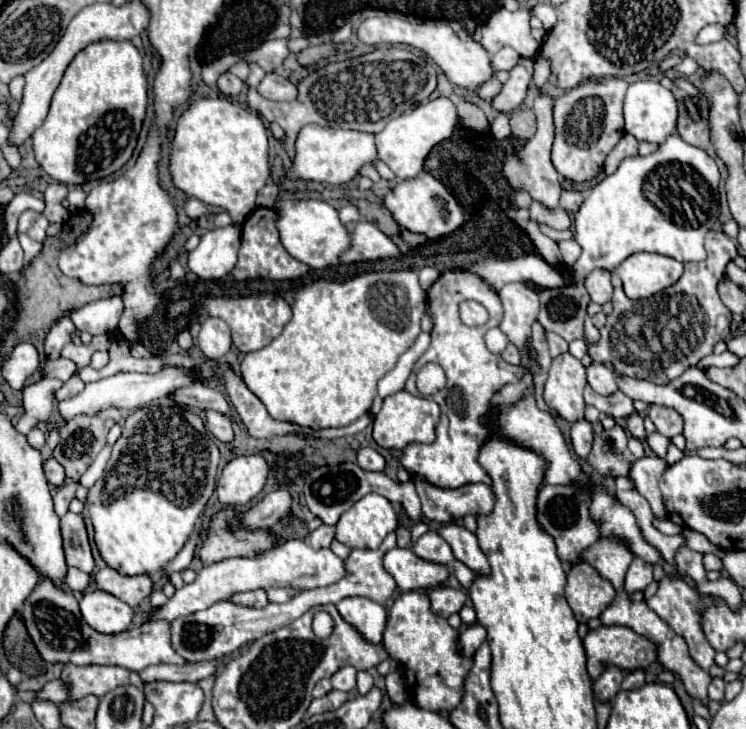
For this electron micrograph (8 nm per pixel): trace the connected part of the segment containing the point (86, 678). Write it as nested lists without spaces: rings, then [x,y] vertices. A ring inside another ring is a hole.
[[[66,663],[62,669],[62,681],[70,687],[70,699],[80,699],[84,695],[102,697],[118,685],[126,685],[130,671],[114,665],[86,665],[78,667]]]

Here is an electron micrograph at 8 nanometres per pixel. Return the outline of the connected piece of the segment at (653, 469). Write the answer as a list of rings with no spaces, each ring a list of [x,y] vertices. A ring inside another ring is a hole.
[[[652,455],[652,457],[638,459],[634,463],[634,467],[630,469],[630,479],[632,479],[634,487],[650,503],[650,507],[658,519],[666,519],[662,493],[658,491],[658,481],[664,475],[666,467],[668,467],[666,459]]]

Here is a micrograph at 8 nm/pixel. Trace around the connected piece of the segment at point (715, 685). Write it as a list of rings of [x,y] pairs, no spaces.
[[[712,679],[708,687],[708,697],[712,701],[722,701],[724,699],[724,681],[722,679]]]

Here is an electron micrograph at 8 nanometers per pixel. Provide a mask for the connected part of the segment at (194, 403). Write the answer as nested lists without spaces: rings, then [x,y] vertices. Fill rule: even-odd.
[[[192,381],[186,387],[178,387],[170,393],[170,401],[182,405],[182,407],[192,407],[196,411],[204,409],[214,409],[224,415],[230,415],[230,405],[226,397],[220,391],[214,391],[202,381]]]

